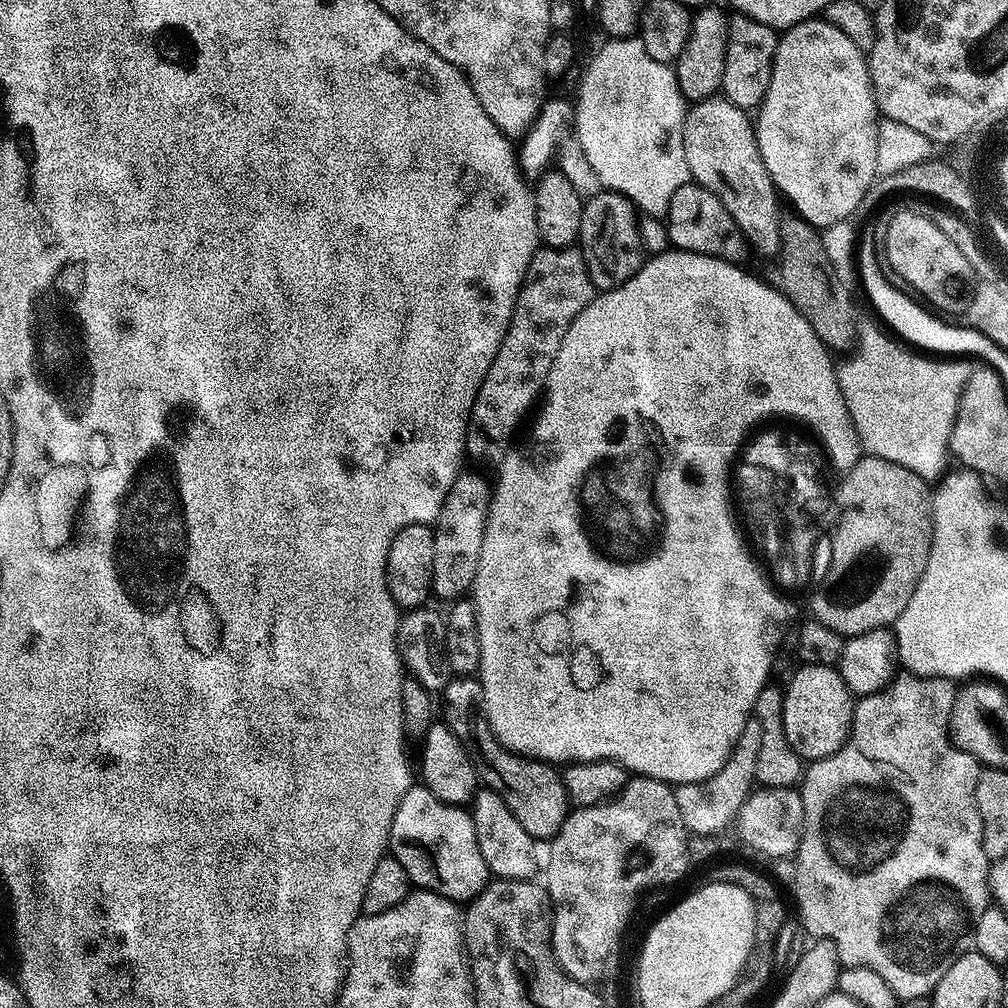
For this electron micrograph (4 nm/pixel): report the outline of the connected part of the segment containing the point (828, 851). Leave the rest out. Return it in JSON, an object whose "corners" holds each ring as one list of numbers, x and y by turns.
{"corners":[[900,674,893,679,892,683,886,685,881,692,859,697,859,699,855,701,852,710,852,728,848,731,846,742,834,754,830,754,821,760,811,761,811,763,803,769,802,783,798,788,800,797,802,798,802,810,804,811,804,825,800,831,800,845,797,846,794,853,794,861,796,860,796,908,800,911,800,920,804,923,805,930,812,935,812,938,834,942,834,946,838,950,838,958,843,967,853,968,854,966,866,966,866,970,875,970,876,973,890,985,890,990,894,990,896,999,900,1002,909,1000,910,998,931,997,932,991,938,986,938,982,942,982,942,974,946,974,946,970,950,970,950,966,954,966,954,962,958,962,958,958,965,956,973,947,972,939,974,938,974,930,976,929,978,918,982,918,982,914,990,907,990,889,988,886,988,869,990,862,986,858,986,850,982,850,982,818,978,814,978,806,976,805,976,787,978,786,978,778,982,771,982,765,980,761,974,759,970,754,966,754,962,749,957,748,956,745,952,743,950,729,948,727,948,723,952,717,952,707,956,701,957,691,957,685,953,683,953,681,942,678,941,676]]}

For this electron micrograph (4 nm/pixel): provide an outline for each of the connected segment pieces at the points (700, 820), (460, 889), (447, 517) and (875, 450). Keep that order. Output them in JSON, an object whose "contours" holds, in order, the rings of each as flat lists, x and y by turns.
{"contours":[[[753,718,746,722,746,730,742,730,736,749,730,754,726,766,718,770,718,774,706,778,702,783,694,783,692,788,680,790,678,814,682,816,682,820,686,820,692,828,697,828,702,832,712,831,712,828,718,828,720,824,724,824,728,816,732,815,732,811,735,811,740,797,748,799,753,791,758,746,762,746,762,726,758,726,758,722]],[[414,786,402,794,402,802,398,802,398,810,394,810,394,818,388,835,390,855,402,862,402,870,406,870,409,881,417,889,438,894,447,900,471,902,488,884,490,873,486,866,486,858,482,858,482,850,478,850,478,834,474,834,474,822,471,811,458,804,447,804,423,786]],[[461,471,456,477,446,502,434,522,434,574,432,591,444,602,461,599,471,589,478,574,478,558,482,554,482,534,486,534,488,507,493,485,480,472]],[[864,328,861,332,859,329,858,340,859,336,860,345,856,353,844,365,839,365,836,378,846,402,846,410,850,412,854,430,860,439,861,449,867,455,886,458,886,462,906,466,906,470,914,470,914,474,923,480,939,481,949,467,948,443,956,421,960,396,964,393,964,383,968,381,969,365,964,365,960,358,933,358,921,354,905,346,899,339,887,340,876,328]]]}

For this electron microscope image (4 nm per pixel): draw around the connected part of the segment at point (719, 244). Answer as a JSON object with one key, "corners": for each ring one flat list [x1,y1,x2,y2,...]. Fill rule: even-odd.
{"corners":[[689,182,674,190,666,223,673,249,713,256,719,260,727,260,730,264,740,264,743,261,746,241,739,226,734,222,734,218,730,218,722,202,718,202,718,198,714,198,714,194,710,194,710,190,706,190,701,184]]}

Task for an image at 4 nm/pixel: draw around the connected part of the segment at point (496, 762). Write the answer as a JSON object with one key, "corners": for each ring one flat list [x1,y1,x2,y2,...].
{"corners":[[472,676,449,679,442,699,443,723,456,735,458,742,462,742,479,783,500,795,502,802,510,806,510,814,518,818,522,830,526,830,526,834,530,834,533,840,551,841,558,834,558,830,562,830,562,822,566,822,570,811,563,775,553,765,546,764,543,760,530,760,527,756,519,756,517,752,503,748,496,741,495,734,488,728,488,721,484,719,479,679]]}

